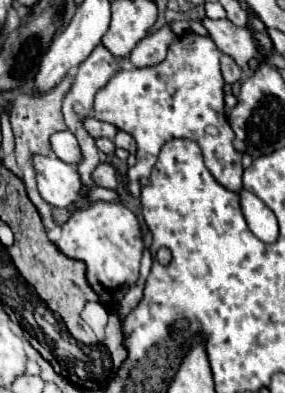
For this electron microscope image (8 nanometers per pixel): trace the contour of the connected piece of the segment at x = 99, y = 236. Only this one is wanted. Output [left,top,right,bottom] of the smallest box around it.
[58,202,142,304]

